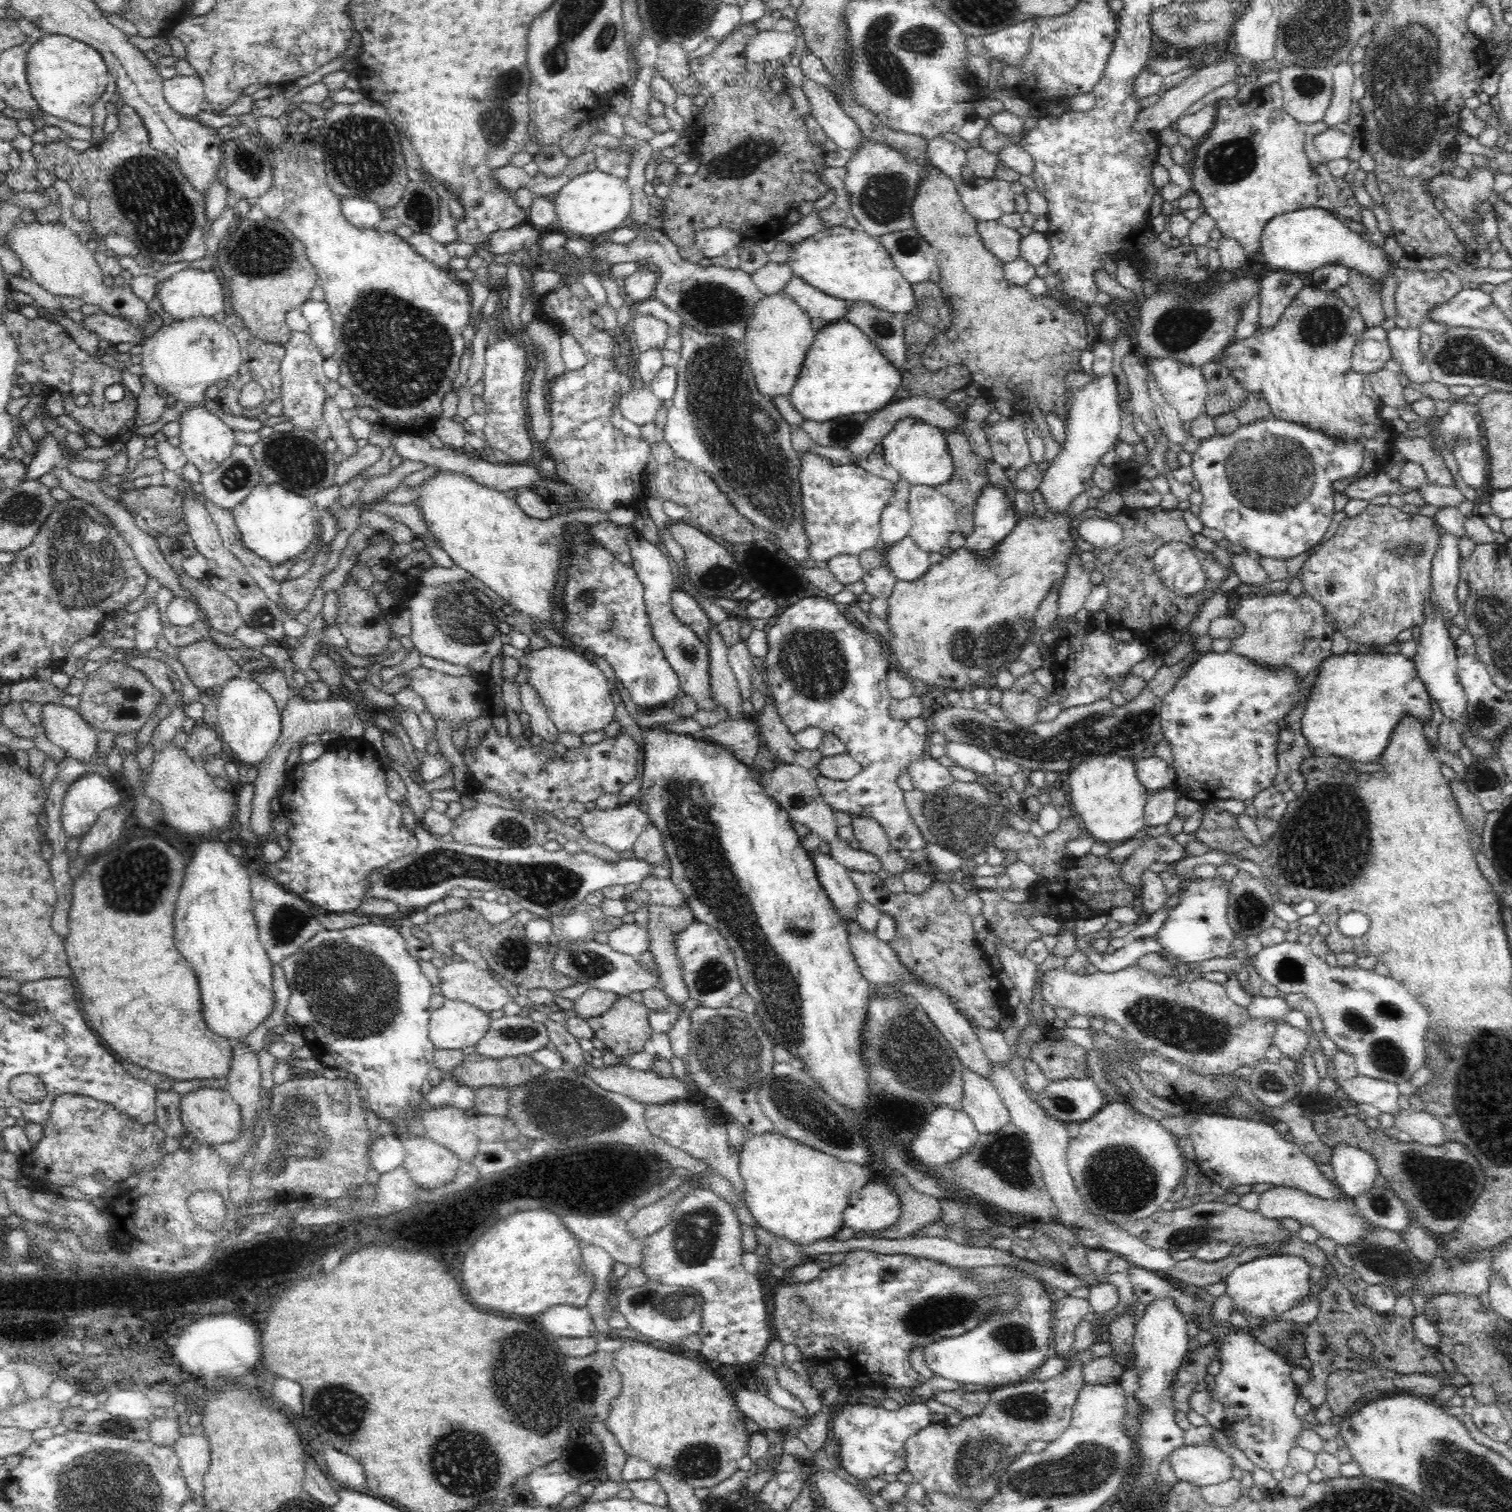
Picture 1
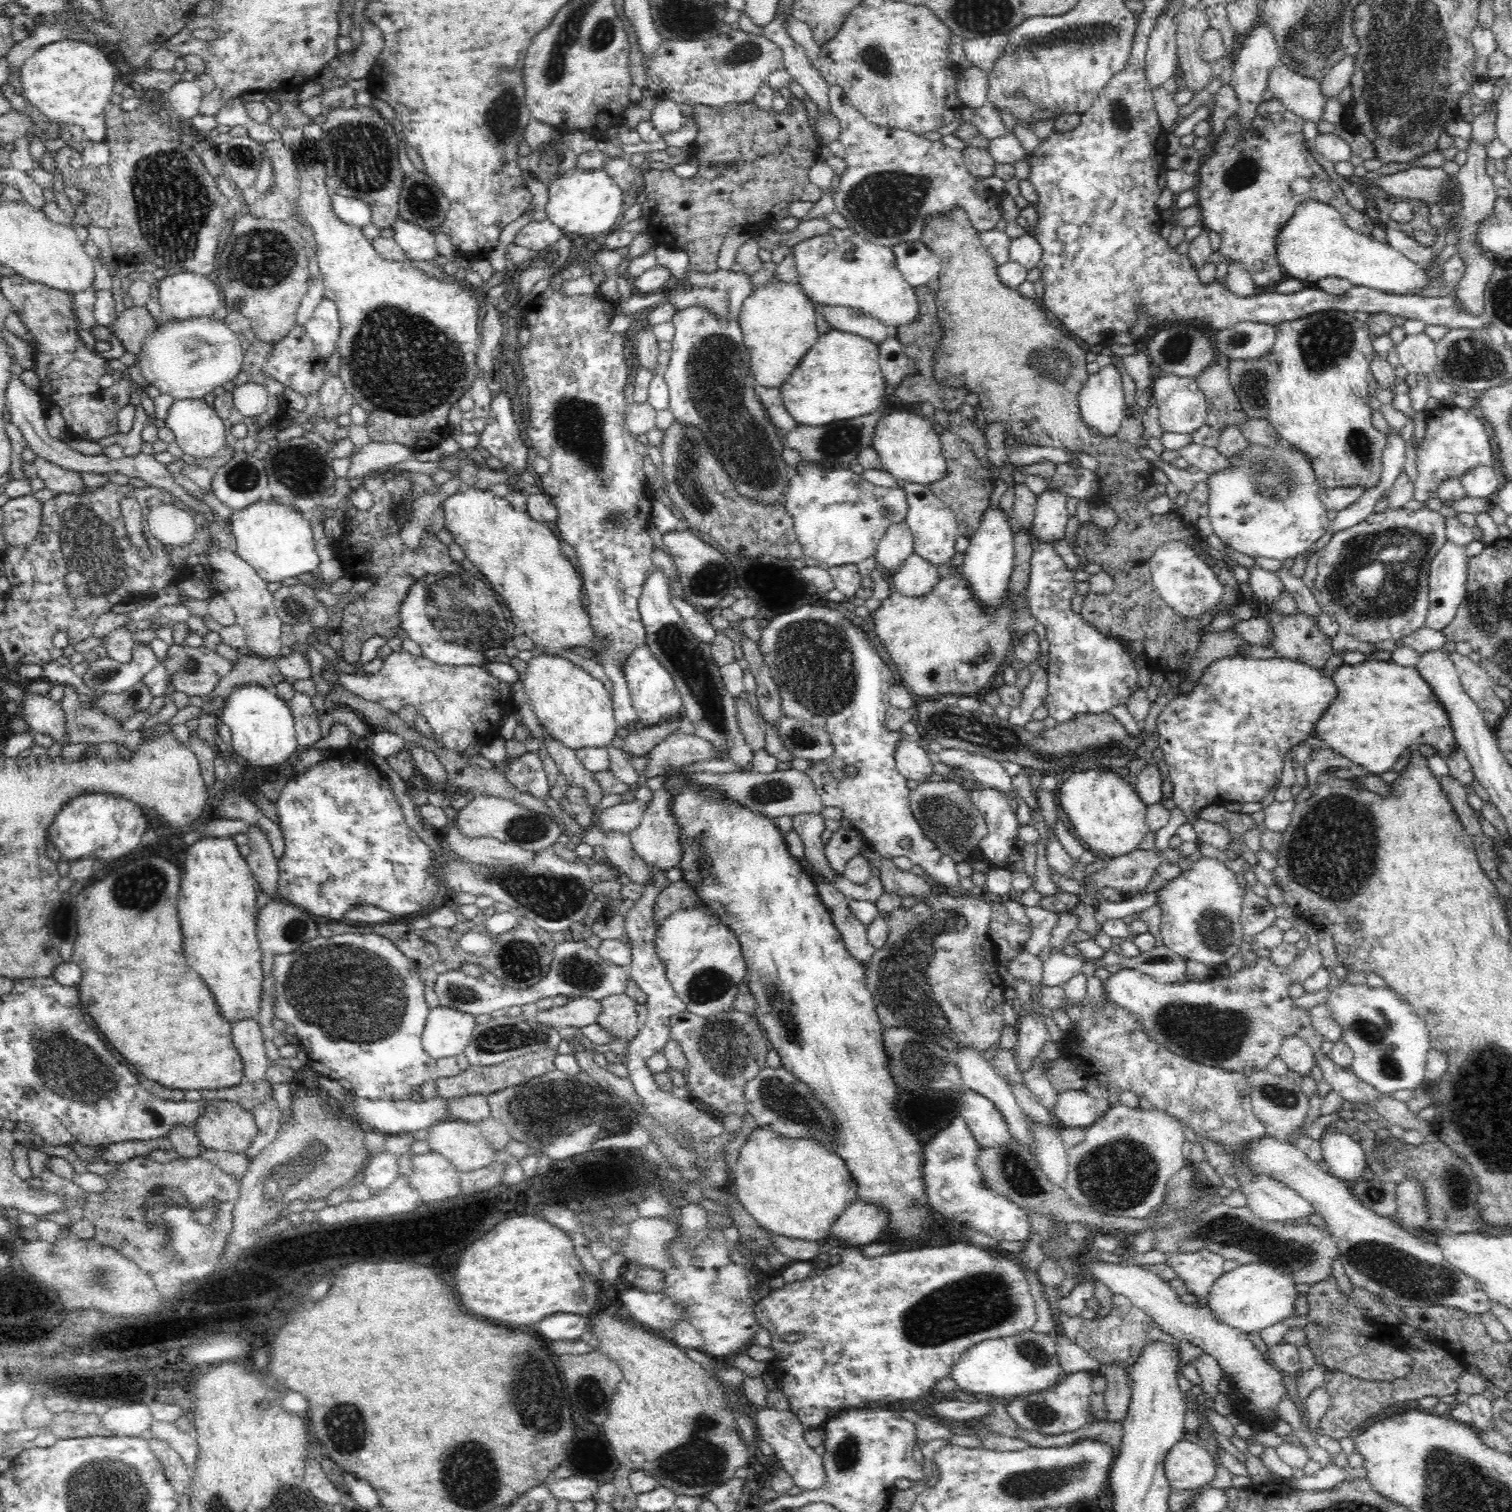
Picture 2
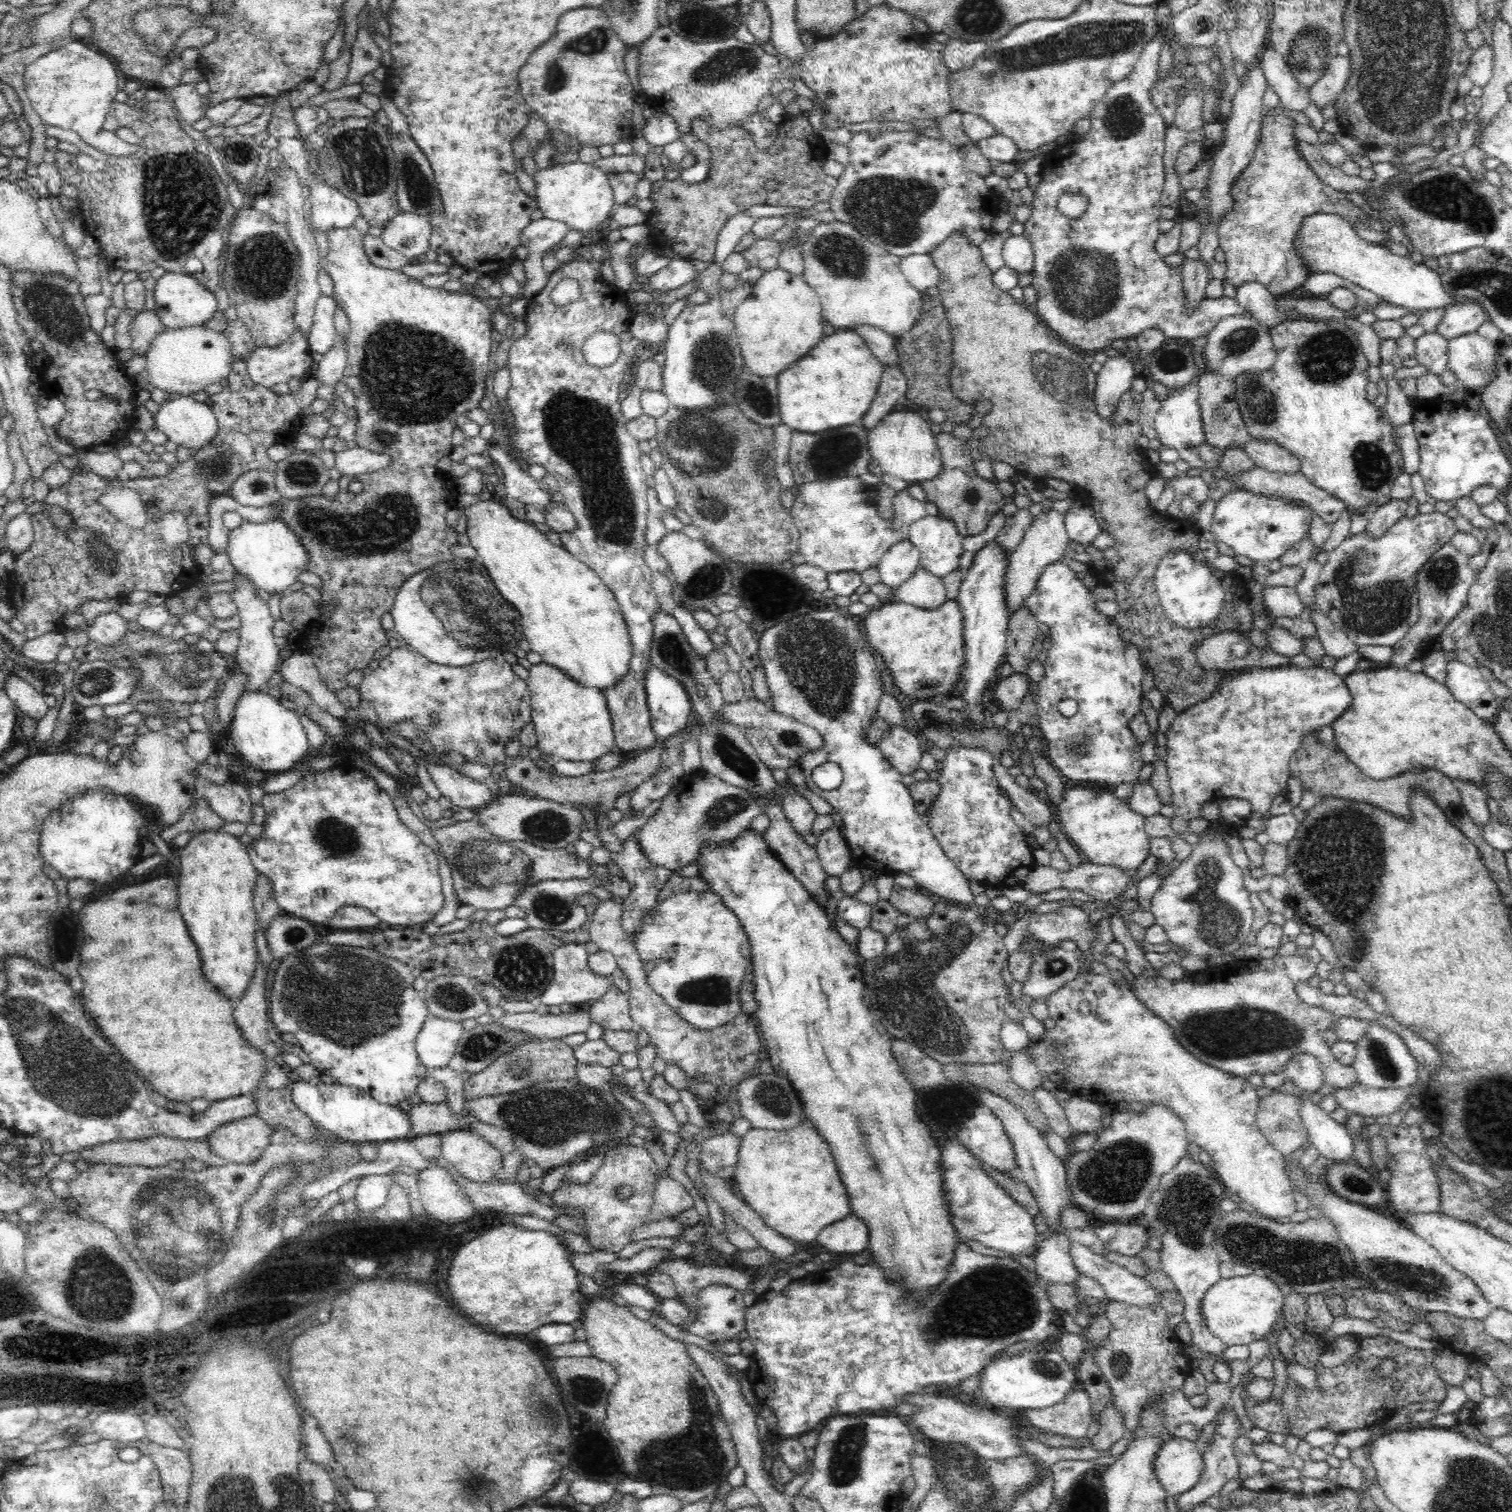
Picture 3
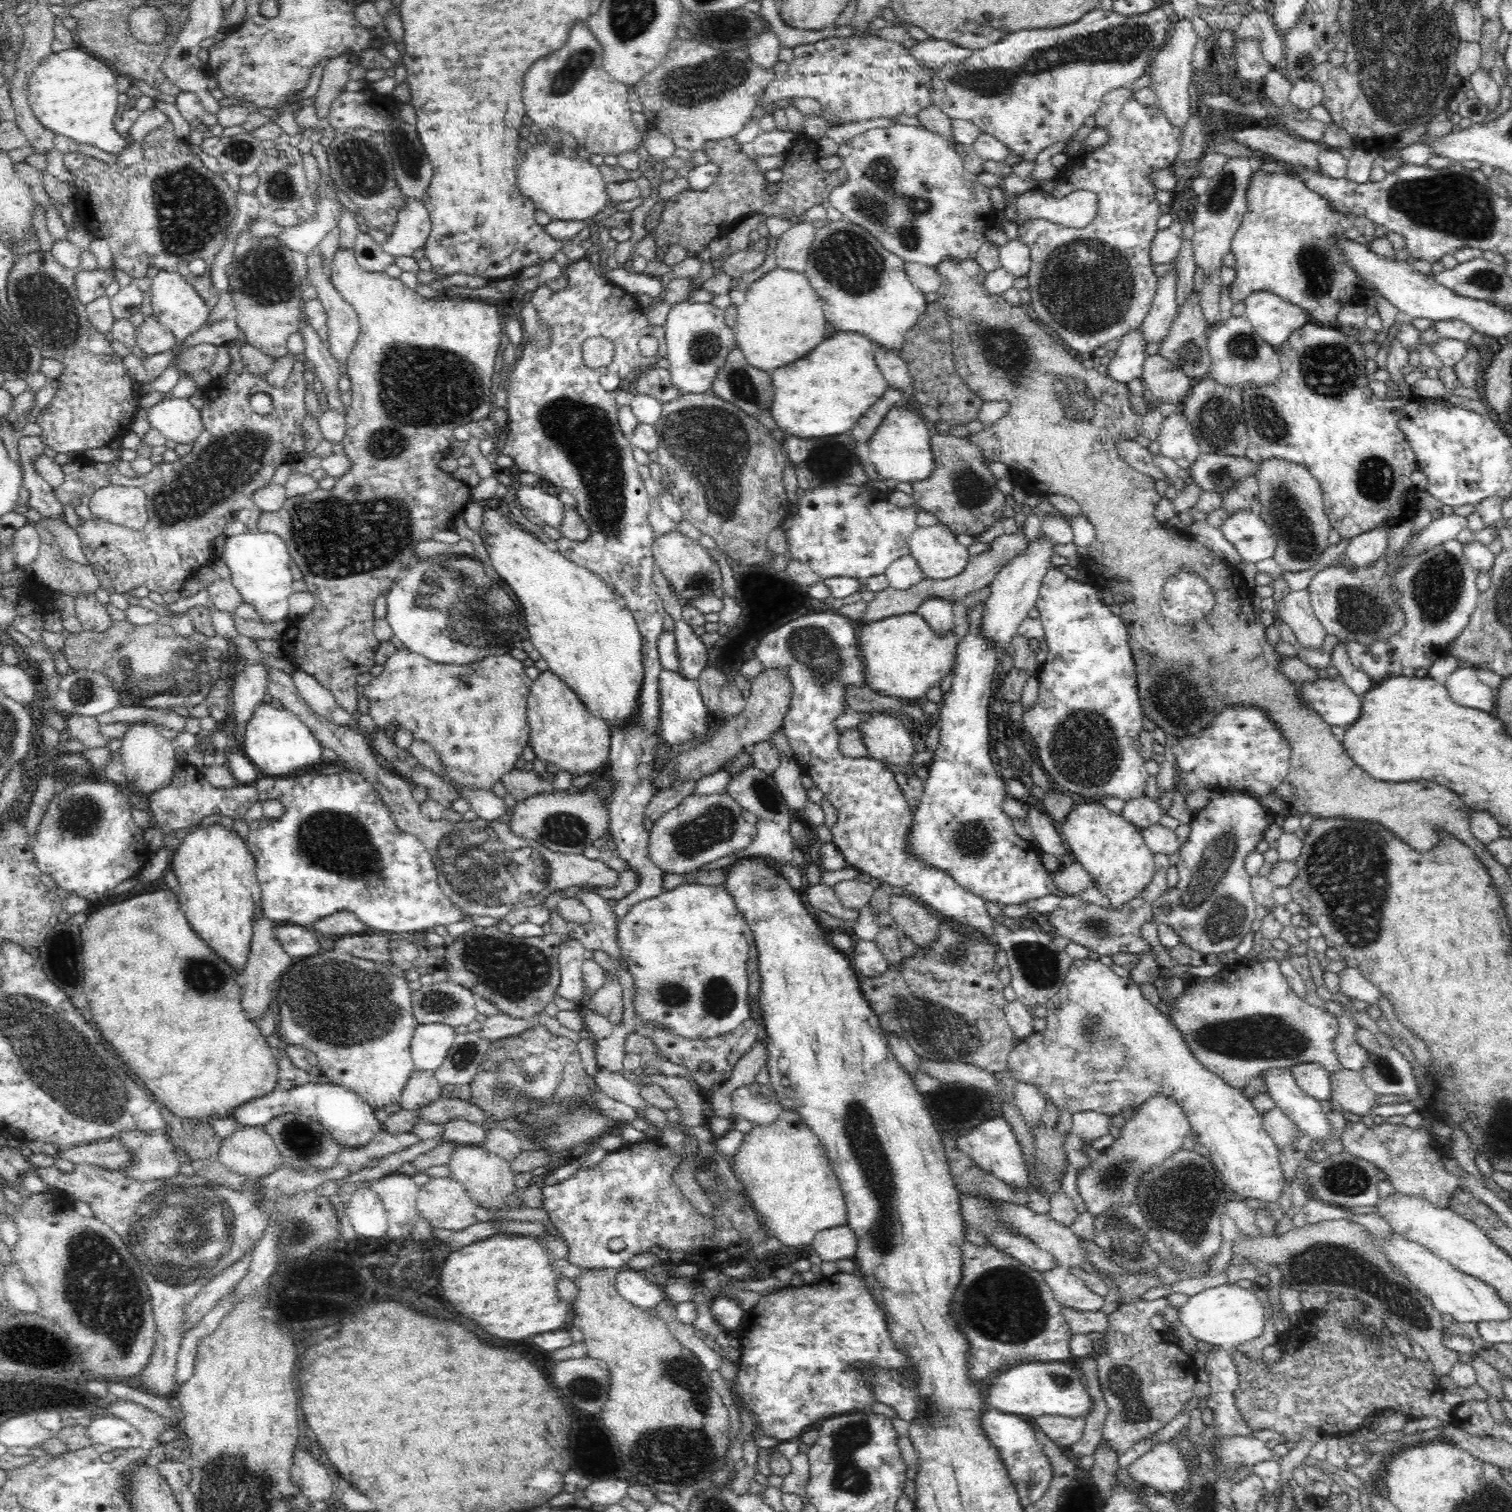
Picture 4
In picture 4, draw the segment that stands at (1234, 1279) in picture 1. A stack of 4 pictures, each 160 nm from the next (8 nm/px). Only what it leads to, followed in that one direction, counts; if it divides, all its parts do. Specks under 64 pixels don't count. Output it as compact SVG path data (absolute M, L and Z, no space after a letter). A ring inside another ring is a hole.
M1228 1282L1190 1296L1188 1302L1178 1308L1178 1315L1193 1338L1230 1351L1231 1347L1254 1340L1262 1334L1266 1310L1252 1289L1244 1289L1236 1283Z

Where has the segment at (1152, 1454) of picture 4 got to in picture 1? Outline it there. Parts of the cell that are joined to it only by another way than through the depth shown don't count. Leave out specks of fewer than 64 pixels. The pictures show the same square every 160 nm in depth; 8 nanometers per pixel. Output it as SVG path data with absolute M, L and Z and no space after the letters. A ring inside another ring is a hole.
M1185 1445L1175 1449L1168 1460L1178 1481L1196 1484L1201 1489L1233 1478L1235 1464L1230 1453L1213 1446Z

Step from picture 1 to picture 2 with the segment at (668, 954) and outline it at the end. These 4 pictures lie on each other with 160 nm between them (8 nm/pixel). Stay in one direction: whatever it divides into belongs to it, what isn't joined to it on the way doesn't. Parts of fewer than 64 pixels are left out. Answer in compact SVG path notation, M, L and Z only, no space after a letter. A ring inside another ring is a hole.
M683 879L676 882L669 882L657 896L654 905L654 920L657 927L676 910L680 908L694 908L699 904L699 894L695 888Z

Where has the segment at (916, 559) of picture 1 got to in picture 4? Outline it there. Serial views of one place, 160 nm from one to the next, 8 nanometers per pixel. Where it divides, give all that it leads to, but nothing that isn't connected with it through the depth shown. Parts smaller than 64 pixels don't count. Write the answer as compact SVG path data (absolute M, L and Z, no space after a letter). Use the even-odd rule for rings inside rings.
M928 598L915 610L936 633L945 635L952 629L959 629L959 623L952 611L952 602L942 598Z

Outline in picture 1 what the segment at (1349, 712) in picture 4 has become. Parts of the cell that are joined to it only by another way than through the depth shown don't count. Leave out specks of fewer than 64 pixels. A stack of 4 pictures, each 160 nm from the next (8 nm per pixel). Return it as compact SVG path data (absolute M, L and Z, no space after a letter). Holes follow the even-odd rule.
M1208 651L1194 659L1194 662L1187 666L1187 669L1180 677L1180 680L1176 682L1174 688L1164 696L1160 711L1161 732L1164 734L1164 740L1170 743L1171 754L1173 756L1172 766L1176 770L1175 784L1181 796L1185 796L1198 803L1206 802L1208 804L1220 800L1220 798L1228 798L1228 800L1234 798L1234 800L1244 801L1252 800L1261 790L1272 786L1276 771L1278 770L1276 755L1280 751L1278 744L1280 741L1280 731L1282 730L1279 728L1278 720L1284 720L1288 712L1292 710L1294 703L1302 696L1302 680L1303 678L1297 678L1289 668L1268 668L1267 666L1256 664L1245 656L1240 656L1230 651L1223 653Z

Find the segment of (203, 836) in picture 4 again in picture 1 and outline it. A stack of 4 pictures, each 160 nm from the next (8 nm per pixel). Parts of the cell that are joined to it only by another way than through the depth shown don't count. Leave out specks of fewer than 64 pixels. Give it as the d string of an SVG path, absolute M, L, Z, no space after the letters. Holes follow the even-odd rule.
M222 837L222 841L221 838L217 838L217 841L202 842L200 846L197 846L194 856L192 856L190 863L186 866L185 877L175 906L174 942L178 946L178 951L182 952L184 958L188 960L188 964L196 970L200 992L202 992L202 1018L204 1022L214 1034L231 1040L238 1040L238 1038L246 1038L248 1034L270 1016L270 1013L274 1011L275 998L278 992L273 986L273 965L271 964L271 959L268 957L263 945L259 942L259 933L252 910L253 898L250 890L250 872L246 869L242 858L238 858L228 851L228 846L229 841L224 837Z

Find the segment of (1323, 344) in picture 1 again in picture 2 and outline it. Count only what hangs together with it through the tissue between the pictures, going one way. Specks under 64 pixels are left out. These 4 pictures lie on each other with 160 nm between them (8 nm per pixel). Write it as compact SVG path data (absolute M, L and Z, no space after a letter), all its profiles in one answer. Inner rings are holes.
M1322 311L1317 312L1296 320L1291 320L1276 326L1276 338L1272 348L1257 359L1230 359L1227 364L1227 371L1229 372L1229 381L1232 383L1233 389L1238 395L1242 409L1248 418L1250 417L1264 417L1280 436L1280 438L1288 441L1294 445L1299 452L1306 453L1313 465L1316 479L1319 481L1322 489L1332 488L1356 488L1362 486L1367 490L1378 486L1382 478L1382 453L1387 445L1386 434L1378 431L1372 425L1372 408L1366 403L1364 399L1367 395L1375 395L1376 380L1370 372L1370 361L1374 358L1372 334L1366 323L1360 322L1356 319L1354 314L1344 311Z

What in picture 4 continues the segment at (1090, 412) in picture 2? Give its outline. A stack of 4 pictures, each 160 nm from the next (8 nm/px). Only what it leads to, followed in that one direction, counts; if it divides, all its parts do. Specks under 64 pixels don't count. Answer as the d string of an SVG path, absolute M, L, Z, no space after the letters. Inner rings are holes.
M1140 327L1126 332L1120 345L1107 365L1108 375L1116 382L1127 384L1134 378L1141 378L1147 354L1144 347L1148 344L1141 335Z

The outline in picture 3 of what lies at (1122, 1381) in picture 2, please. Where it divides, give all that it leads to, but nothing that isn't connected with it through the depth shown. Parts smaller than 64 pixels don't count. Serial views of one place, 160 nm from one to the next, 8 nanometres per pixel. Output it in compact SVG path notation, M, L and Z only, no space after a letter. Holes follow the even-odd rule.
M1112 1400L1106 1403L1106 1408L1102 1410L1102 1418L1100 1418L1100 1430L1092 1438L1092 1448L1100 1451L1110 1450L1112 1445L1118 1442L1126 1435L1123 1424L1123 1417L1116 1409L1116 1405Z

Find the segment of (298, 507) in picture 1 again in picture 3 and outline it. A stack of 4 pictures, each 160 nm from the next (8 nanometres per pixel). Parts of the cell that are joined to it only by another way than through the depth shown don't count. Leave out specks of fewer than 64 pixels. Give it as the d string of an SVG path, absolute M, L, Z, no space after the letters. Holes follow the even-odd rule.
M282 520L262 524L244 521L229 533L227 552L230 567L250 577L259 590L273 595L290 594L289 586L298 581L298 574L308 570L308 551L300 544L299 537Z

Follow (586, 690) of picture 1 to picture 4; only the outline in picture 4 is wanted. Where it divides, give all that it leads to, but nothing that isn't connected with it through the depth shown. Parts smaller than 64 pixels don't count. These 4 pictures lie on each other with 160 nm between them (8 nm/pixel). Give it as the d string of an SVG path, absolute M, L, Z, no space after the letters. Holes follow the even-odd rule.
M542 671L531 684L527 698L530 725L529 745L535 757L556 764L570 774L600 774L609 762L611 728L604 719L594 717L578 694L553 672Z

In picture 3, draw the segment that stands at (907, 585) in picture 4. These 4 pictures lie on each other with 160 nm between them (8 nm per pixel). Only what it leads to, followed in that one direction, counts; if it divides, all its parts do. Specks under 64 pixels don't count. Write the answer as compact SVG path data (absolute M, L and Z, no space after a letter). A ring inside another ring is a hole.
M908 539L892 545L877 564L881 582L892 589L902 586L919 564L920 551Z

